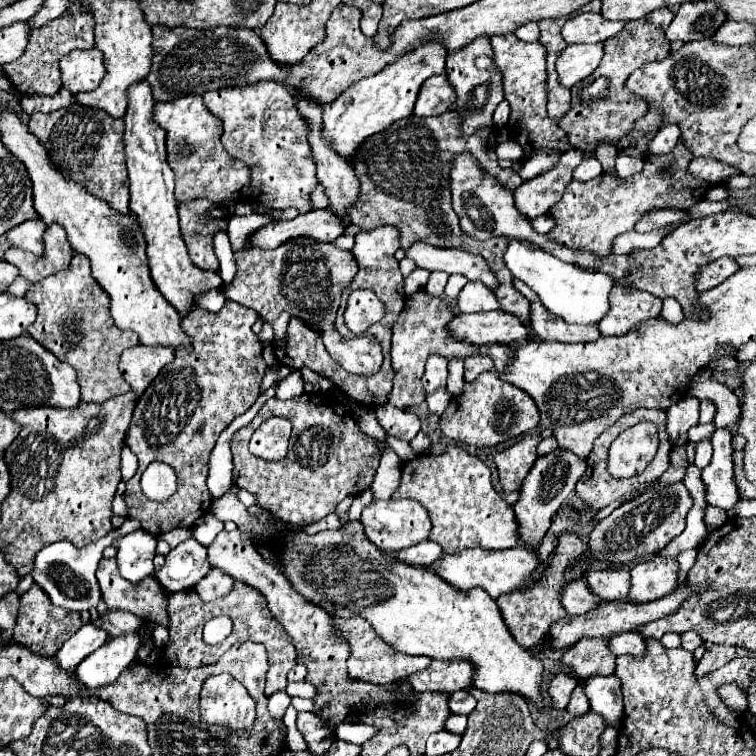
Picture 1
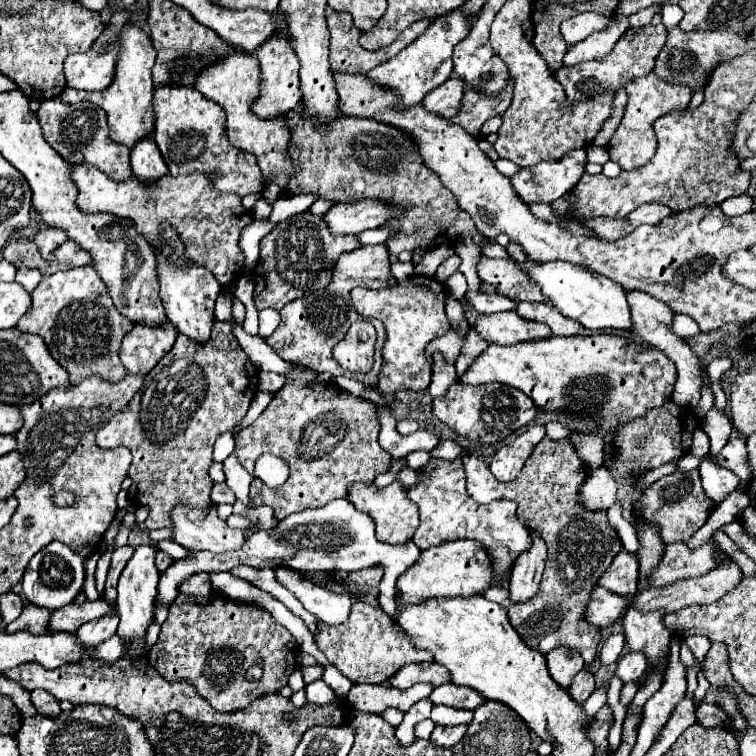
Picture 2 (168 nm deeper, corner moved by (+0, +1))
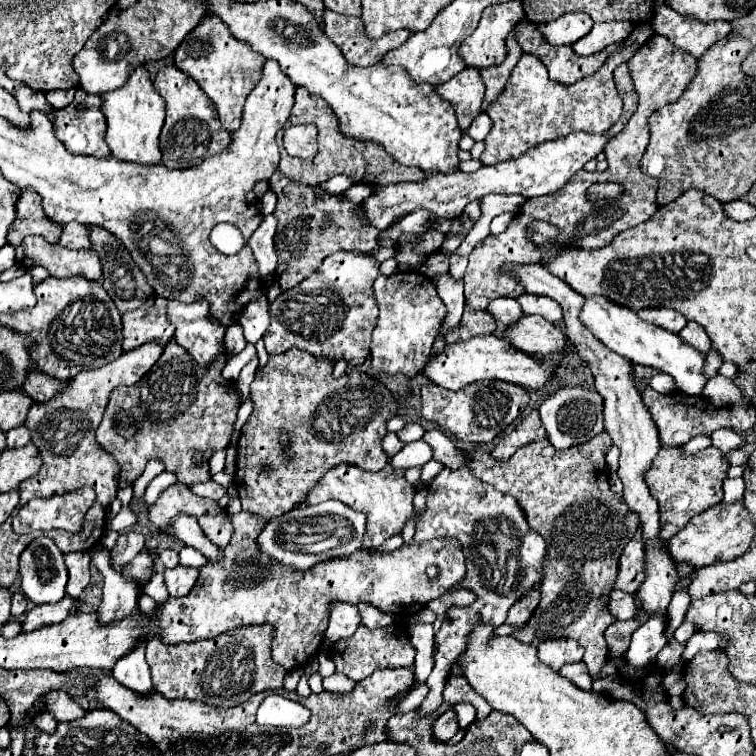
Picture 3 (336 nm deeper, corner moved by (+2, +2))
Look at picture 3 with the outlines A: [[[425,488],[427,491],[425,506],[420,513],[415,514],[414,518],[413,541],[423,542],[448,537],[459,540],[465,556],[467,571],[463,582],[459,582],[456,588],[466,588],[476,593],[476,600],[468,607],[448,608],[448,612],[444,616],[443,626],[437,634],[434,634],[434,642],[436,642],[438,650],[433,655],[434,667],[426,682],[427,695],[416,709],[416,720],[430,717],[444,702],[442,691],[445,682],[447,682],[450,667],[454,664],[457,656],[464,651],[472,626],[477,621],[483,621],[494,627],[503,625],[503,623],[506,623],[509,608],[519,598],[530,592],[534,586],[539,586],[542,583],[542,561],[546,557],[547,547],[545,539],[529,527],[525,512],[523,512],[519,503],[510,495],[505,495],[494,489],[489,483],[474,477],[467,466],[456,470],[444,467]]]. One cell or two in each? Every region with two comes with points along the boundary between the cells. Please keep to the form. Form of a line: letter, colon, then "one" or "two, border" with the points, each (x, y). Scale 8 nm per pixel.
A: one

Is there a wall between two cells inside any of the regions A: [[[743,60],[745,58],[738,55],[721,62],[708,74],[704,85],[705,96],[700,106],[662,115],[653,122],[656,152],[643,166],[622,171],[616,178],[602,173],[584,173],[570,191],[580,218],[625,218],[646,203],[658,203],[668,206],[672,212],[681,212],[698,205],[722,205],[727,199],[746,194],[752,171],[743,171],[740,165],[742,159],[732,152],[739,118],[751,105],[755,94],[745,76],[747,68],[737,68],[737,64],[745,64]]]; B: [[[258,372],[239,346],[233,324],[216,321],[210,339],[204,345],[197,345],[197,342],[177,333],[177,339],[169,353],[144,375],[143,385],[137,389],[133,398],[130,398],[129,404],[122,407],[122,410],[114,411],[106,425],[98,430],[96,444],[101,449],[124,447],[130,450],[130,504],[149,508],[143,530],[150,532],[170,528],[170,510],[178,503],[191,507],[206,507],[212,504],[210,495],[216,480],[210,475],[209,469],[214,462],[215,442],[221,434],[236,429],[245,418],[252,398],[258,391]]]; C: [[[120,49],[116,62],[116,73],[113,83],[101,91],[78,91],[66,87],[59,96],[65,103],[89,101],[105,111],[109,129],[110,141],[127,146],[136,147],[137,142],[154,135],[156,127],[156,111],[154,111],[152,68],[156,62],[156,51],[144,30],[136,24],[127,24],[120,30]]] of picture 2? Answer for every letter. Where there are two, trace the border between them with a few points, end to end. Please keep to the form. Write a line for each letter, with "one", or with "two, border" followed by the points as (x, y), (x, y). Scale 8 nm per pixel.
A: one
B: one
C: one

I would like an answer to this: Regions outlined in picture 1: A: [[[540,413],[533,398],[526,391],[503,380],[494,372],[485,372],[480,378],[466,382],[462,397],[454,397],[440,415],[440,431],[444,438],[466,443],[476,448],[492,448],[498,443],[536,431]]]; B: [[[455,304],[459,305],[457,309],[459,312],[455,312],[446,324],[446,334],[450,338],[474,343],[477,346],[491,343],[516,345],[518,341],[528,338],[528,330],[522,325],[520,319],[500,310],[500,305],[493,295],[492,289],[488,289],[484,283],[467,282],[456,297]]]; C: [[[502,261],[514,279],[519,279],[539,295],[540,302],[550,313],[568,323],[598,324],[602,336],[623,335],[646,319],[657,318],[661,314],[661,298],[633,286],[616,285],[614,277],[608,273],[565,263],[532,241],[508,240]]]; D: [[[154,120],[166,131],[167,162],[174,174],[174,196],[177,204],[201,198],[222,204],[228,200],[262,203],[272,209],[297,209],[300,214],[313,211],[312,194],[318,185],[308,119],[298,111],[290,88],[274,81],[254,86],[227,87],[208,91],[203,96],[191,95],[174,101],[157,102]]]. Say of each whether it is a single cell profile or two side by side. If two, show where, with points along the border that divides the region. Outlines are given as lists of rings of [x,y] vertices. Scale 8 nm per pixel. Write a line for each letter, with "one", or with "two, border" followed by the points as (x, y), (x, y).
A: one
B: two, border (499, 309), (479, 311), (459, 312)
C: two, border (615, 285), (608, 292), (608, 306), (598, 324)
D: two, border (202, 96), (204, 106), (221, 122), (220, 143), (233, 158), (248, 169), (249, 200)

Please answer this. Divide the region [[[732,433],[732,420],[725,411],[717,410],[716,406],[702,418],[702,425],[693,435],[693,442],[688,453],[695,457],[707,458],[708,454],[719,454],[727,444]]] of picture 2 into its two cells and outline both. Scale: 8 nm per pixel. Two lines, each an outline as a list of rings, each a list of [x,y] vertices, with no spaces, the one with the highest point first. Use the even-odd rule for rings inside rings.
[[[716,406],[705,414],[701,425],[703,432],[707,434],[710,441],[710,454],[717,455],[727,444],[732,433],[732,420],[725,411],[717,410]]]
[[[701,426],[698,427],[696,433],[693,435],[693,442],[691,444],[691,449],[688,450],[688,453],[691,454],[691,456],[701,456],[704,458],[707,458],[708,454],[710,454],[710,441],[707,434],[703,432]]]

